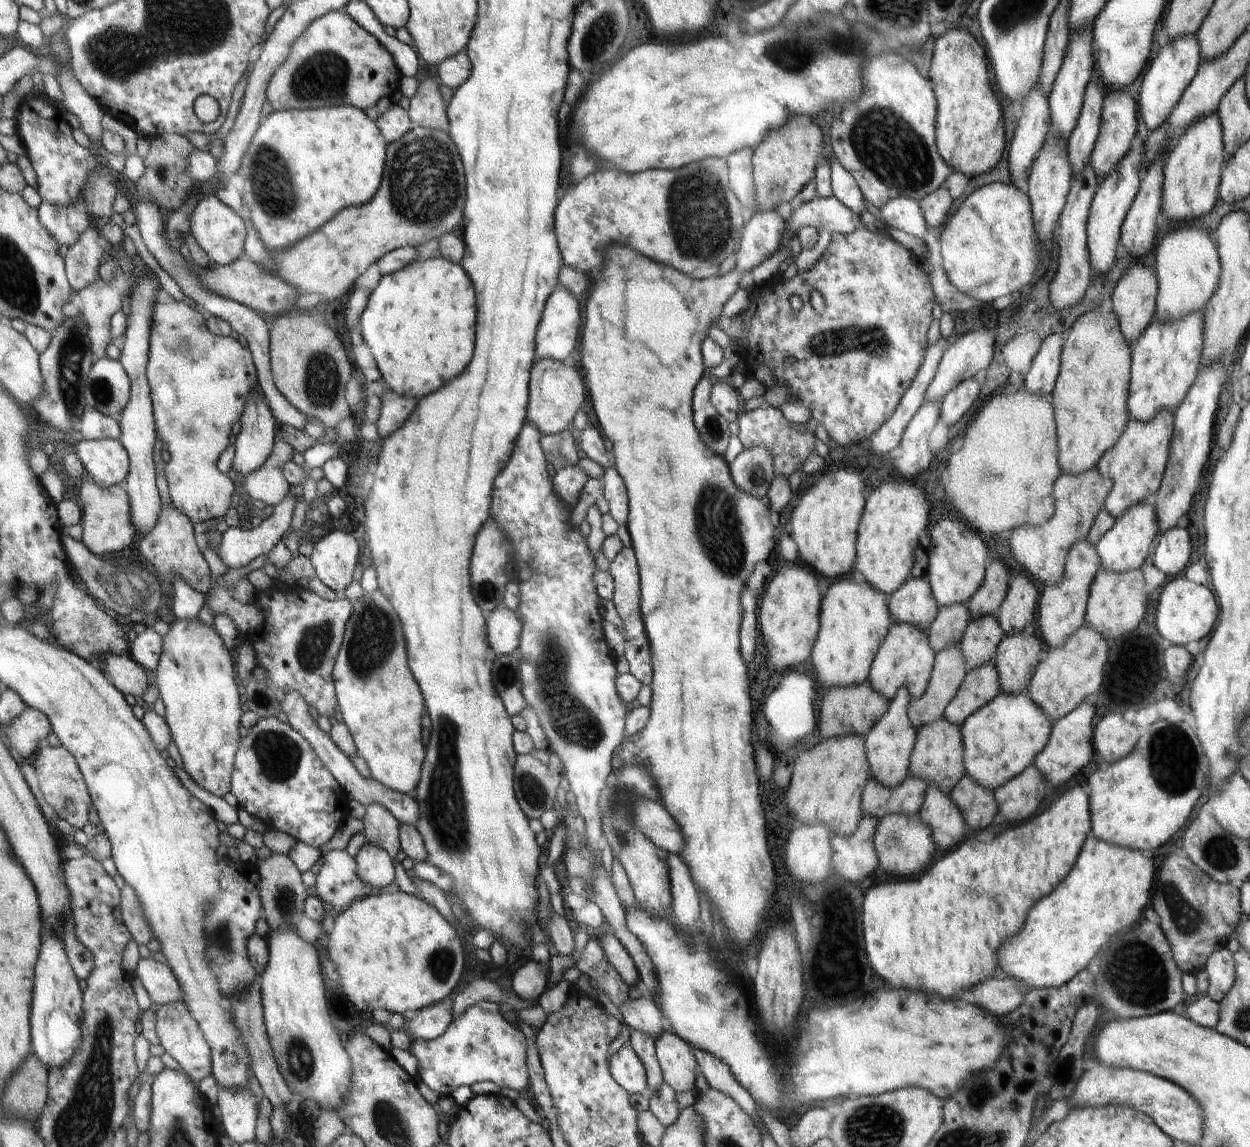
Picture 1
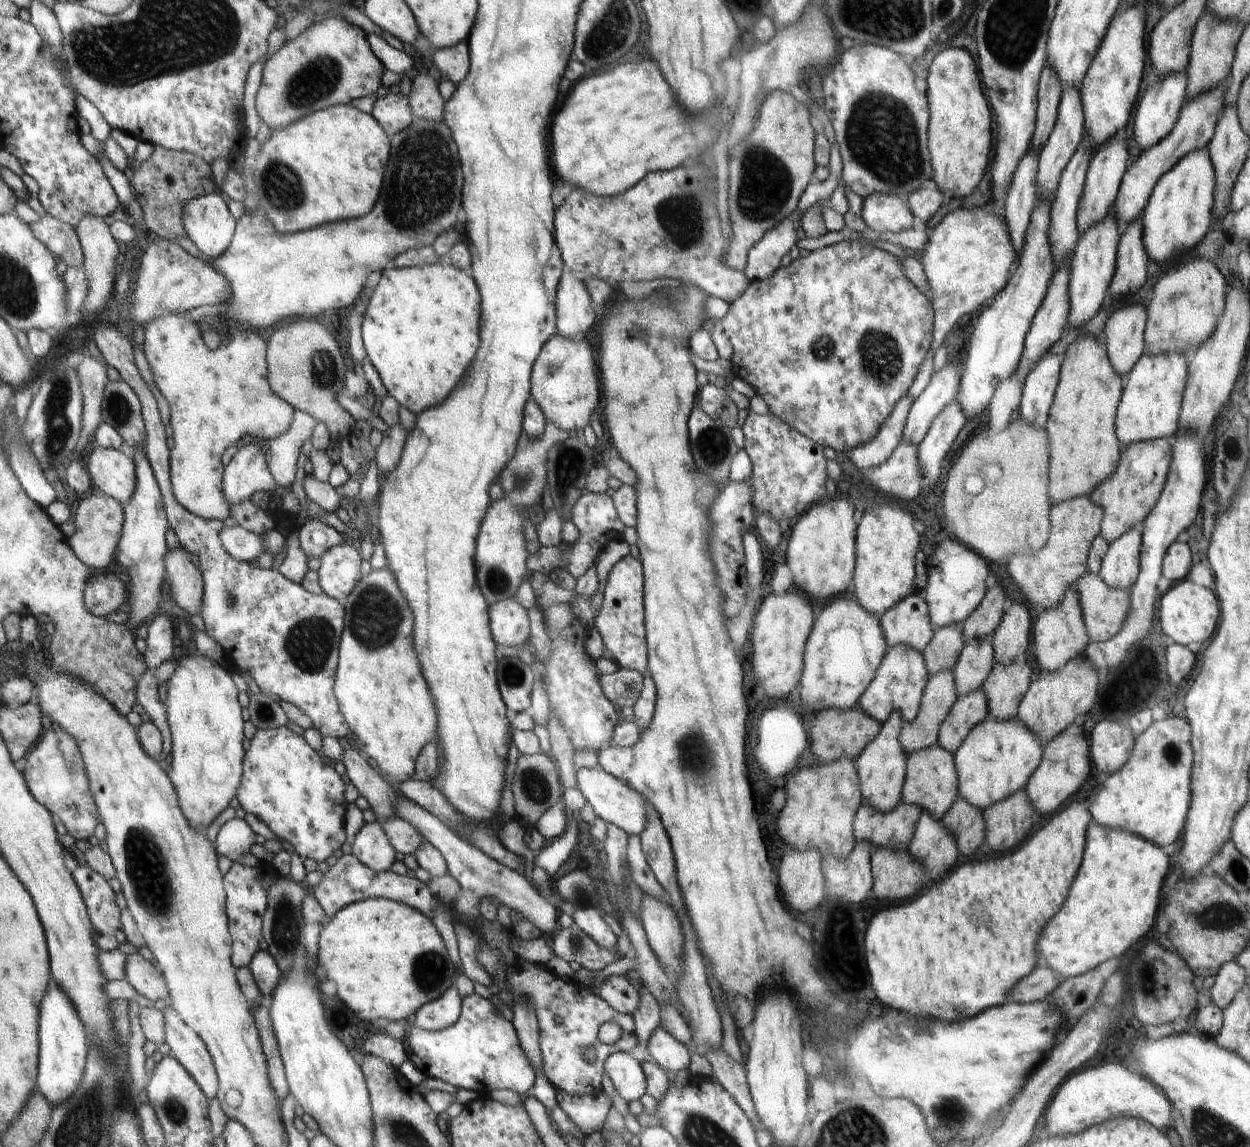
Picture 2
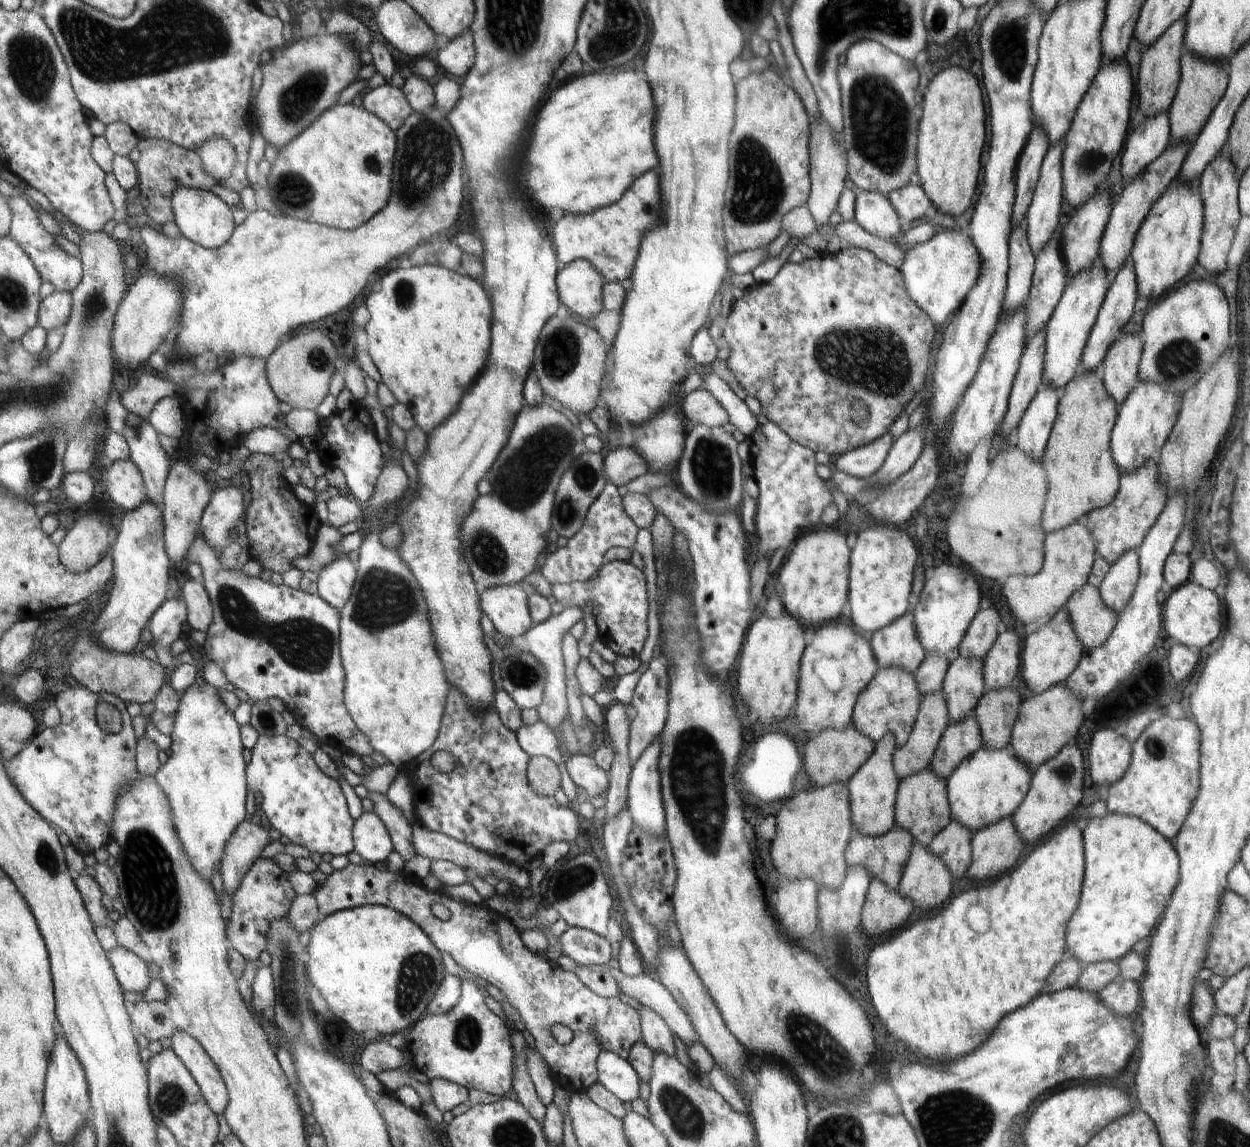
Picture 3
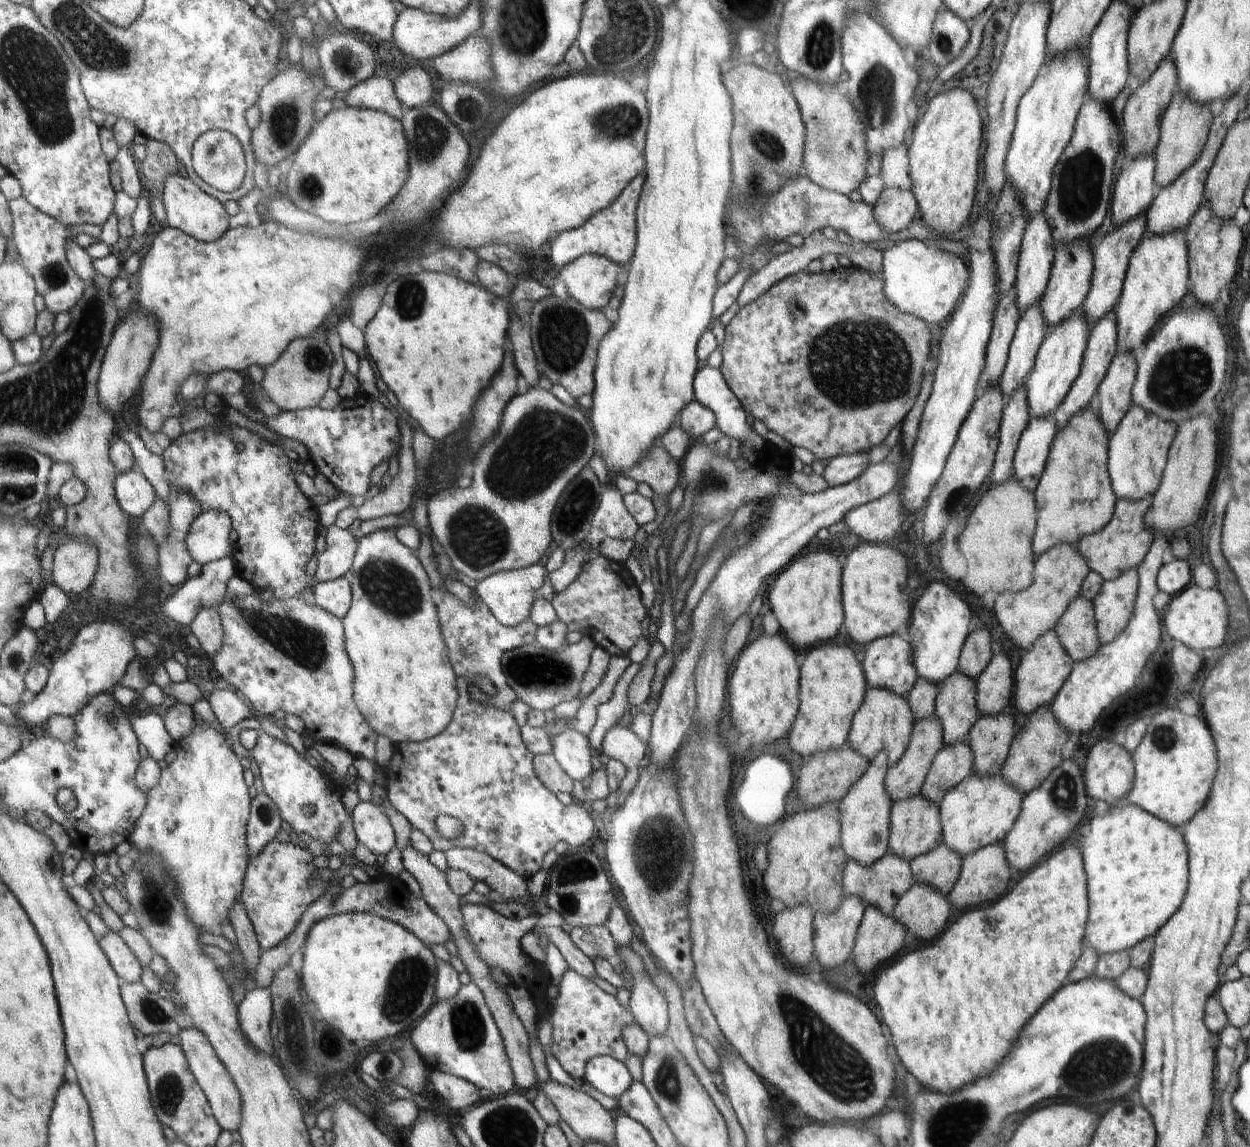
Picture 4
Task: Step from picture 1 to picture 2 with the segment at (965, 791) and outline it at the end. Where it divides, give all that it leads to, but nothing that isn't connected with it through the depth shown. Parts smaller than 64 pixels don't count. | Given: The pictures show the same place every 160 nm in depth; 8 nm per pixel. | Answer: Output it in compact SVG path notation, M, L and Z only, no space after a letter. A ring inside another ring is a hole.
M958 796L950 811L941 820L941 825L957 841L964 860L983 853L985 820L980 809L973 807L964 797Z

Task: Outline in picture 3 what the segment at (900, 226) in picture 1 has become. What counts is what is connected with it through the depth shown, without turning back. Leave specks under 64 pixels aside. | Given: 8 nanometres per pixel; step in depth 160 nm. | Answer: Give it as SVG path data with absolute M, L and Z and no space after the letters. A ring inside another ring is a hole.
M879 192L855 194L855 221L881 239L898 238L900 232L900 219L892 203Z

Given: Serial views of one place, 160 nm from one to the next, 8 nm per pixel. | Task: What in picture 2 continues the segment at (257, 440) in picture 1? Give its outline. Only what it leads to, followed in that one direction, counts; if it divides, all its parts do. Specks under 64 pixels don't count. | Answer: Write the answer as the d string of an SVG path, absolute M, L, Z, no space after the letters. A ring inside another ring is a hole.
M247 442L246 446L238 446L238 452L226 466L221 489L227 504L236 506L282 487L275 480L262 448Z

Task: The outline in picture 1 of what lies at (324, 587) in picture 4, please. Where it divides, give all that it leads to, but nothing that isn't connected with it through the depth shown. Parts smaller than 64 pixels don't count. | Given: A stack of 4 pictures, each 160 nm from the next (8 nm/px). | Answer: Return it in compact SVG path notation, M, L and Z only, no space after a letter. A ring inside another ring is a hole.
M333 531L315 542L310 560L315 576L338 597L342 597L354 580L352 576L358 554L358 542L351 533Z

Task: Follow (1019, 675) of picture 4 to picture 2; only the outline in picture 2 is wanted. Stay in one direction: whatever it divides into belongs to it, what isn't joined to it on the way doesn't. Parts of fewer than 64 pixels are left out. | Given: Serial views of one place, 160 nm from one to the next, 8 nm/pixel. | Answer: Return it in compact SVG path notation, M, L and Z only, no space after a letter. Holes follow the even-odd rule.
M1074 587L1065 592L1062 602L1055 609L1044 610L1034 622L1034 654L1040 674L1044 677L1058 672L1069 660L1086 652L1089 642L1080 601Z

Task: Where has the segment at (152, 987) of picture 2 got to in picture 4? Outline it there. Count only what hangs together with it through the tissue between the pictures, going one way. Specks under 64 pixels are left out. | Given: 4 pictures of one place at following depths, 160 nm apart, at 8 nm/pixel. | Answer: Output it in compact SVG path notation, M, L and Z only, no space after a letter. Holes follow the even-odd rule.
M109 931L101 940L101 947L105 949L105 955L117 969L118 976L126 983L140 981L143 966L132 952L132 949L122 940L122 937L114 931Z

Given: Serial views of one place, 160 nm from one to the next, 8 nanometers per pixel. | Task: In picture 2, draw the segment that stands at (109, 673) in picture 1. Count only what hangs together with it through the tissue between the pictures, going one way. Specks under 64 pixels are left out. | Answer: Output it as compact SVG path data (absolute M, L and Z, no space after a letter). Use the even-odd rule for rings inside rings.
M149 669L141 677L135 689L137 703L144 708L145 713L150 716L156 728L159 728L163 740L163 753L165 756L171 754L172 750L172 729L169 727L169 722L166 722L167 708L162 708L164 704L158 698L158 682L156 682L155 670Z

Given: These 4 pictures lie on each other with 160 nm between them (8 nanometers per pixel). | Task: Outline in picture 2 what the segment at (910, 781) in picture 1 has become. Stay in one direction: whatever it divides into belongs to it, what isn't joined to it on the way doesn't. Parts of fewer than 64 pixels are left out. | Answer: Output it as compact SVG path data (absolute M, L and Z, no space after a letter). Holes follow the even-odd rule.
M902 800L889 813L881 813L862 803L856 814L853 833L858 843L868 841L873 848L906 849L921 812L918 805L908 805Z

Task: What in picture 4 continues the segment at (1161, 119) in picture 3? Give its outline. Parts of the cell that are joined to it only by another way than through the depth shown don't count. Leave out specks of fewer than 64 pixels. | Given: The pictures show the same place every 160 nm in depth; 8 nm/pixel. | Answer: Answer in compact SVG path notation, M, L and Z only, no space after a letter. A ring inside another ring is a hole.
M1155 152L1138 159L1125 159L1115 184L1111 197L1114 228L1142 217L1154 200Z

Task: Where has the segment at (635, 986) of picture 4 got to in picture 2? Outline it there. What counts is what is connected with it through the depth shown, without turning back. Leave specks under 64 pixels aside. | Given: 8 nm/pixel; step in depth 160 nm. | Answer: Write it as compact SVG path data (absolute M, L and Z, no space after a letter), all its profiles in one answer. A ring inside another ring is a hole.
M660 1025L650 1033L646 1053L652 1061L656 1061L667 1070L670 1079L674 1078L677 1072L689 1068L691 1052L688 1052L686 1045Z

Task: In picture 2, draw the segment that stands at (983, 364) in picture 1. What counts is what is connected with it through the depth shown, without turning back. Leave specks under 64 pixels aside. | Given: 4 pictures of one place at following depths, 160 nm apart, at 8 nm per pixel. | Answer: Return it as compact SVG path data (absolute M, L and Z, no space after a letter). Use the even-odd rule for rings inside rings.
M954 360L947 362L937 374L932 374L926 389L910 407L903 432L904 441L915 445L922 442L935 416L955 400L963 372L962 362Z

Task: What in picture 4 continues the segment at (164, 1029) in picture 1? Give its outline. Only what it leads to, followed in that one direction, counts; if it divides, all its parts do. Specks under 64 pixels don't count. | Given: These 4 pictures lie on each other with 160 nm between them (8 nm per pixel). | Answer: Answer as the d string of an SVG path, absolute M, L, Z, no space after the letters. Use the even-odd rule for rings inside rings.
M196 1027L193 1029L182 1029L178 1036L180 1036L180 1046L183 1048L189 1061L189 1067L192 1069L197 1083L201 1085L202 1090L205 1092L214 1115L217 1116L222 1128L228 1131L238 1131L243 1120L243 1100L237 1084L226 1068L226 1064L219 1059L207 1036L200 1029Z

